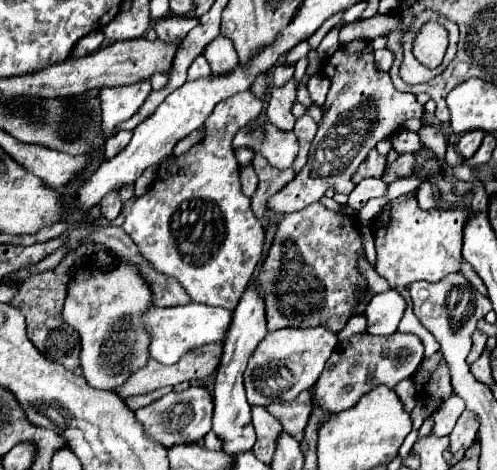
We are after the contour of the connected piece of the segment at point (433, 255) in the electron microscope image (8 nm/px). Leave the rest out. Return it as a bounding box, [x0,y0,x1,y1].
[374,196,470,288]

